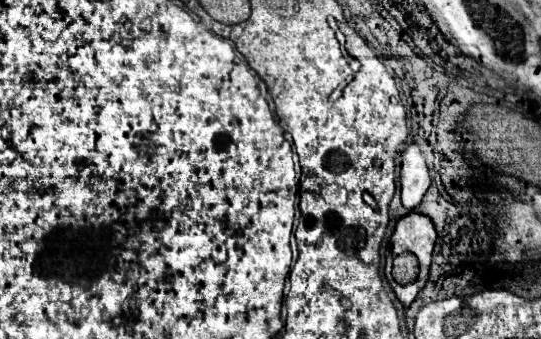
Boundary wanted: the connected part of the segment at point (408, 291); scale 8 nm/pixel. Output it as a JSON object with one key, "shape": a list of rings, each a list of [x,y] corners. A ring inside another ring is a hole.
{"shape":[[[409,212],[395,226],[395,232],[391,236],[393,256],[397,256],[401,252],[411,252],[419,260],[419,276],[417,276],[417,280],[413,284],[401,286],[401,284],[395,284],[391,280],[391,288],[393,288],[393,292],[397,294],[397,298],[401,300],[401,304],[405,308],[411,306],[417,292],[429,280],[429,264],[431,264],[431,252],[433,252],[435,238],[437,238],[437,232],[433,228],[433,222],[425,214]]]}

